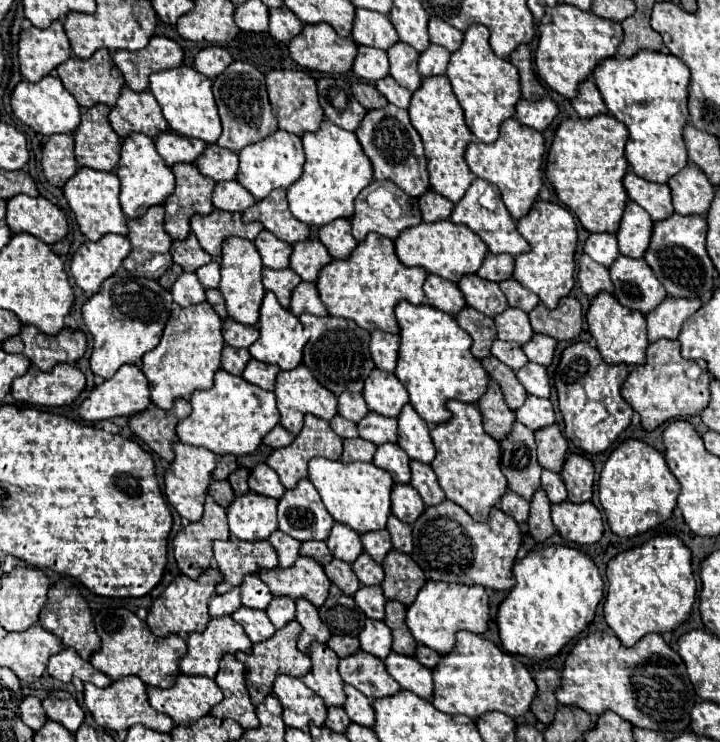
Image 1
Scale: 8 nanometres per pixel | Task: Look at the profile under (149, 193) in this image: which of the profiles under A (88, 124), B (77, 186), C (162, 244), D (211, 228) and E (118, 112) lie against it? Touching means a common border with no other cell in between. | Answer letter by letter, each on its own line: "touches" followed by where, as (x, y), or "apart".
A: touches (119, 154)
B: touches (118, 195)
C: touches (146, 211)
D: apart
E: touches (138, 132)

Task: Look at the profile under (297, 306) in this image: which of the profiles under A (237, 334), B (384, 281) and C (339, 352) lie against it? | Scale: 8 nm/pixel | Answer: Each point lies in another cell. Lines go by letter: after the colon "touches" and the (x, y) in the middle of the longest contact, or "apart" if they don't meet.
A: apart
B: touches (321, 299)
C: touches (313, 314)

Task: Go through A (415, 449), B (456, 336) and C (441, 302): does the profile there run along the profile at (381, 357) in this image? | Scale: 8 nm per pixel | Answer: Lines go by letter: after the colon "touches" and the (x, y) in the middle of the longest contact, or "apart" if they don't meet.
A: apart
B: touches (397, 352)
C: apart

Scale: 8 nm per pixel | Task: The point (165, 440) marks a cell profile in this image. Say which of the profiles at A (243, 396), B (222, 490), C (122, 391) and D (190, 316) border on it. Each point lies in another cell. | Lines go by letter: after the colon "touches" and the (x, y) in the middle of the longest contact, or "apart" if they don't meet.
A: touches (182, 419)
B: apart
C: touches (139, 411)
D: touches (171, 406)

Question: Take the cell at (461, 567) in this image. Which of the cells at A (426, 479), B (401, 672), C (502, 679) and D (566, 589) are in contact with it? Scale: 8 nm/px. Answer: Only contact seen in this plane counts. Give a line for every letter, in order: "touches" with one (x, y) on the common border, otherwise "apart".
A: touches (436, 503)
B: apart
C: apart
D: touches (512, 575)

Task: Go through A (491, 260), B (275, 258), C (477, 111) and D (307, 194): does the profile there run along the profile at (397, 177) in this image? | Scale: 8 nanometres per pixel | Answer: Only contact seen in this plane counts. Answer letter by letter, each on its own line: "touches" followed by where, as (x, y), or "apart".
A: apart
B: apart
C: apart
D: touches (365, 153)

